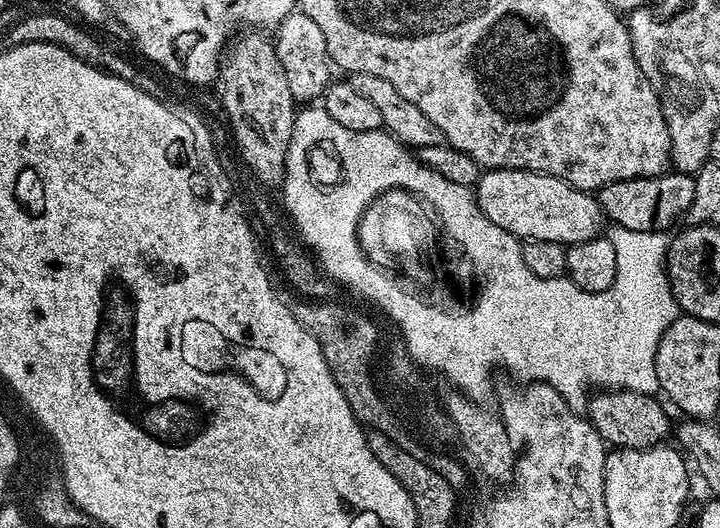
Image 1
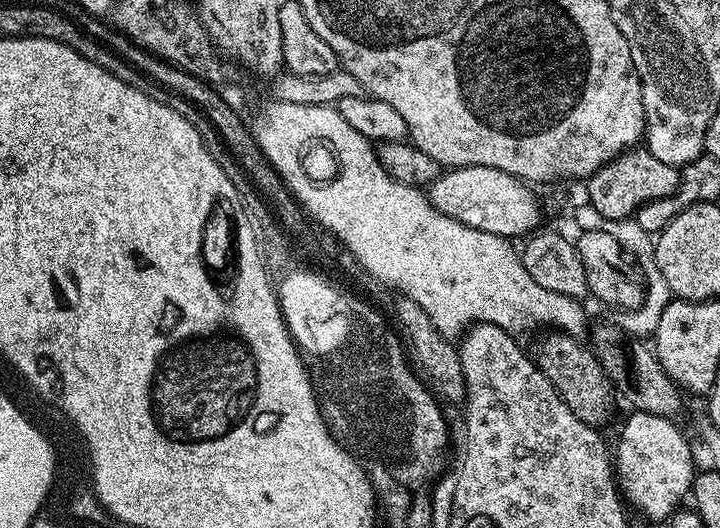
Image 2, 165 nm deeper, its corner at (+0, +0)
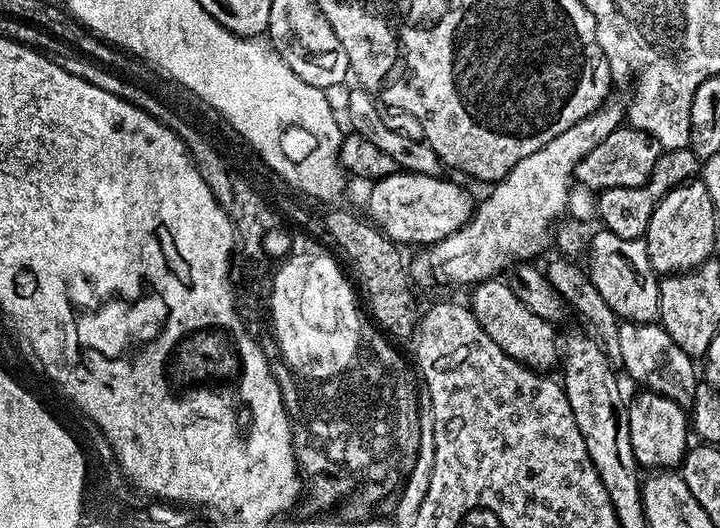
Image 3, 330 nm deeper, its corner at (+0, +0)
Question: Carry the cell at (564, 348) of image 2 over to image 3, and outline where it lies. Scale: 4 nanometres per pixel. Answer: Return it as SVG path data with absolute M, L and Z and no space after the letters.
M503 279L482 280L471 292L470 307L478 326L482 326L486 334L490 334L493 342L506 355L541 374L551 373L551 368L561 363L562 344L558 336L556 340L557 329L550 322L538 318L538 314L534 314L534 310L530 310L525 303L518 302L512 288Z

